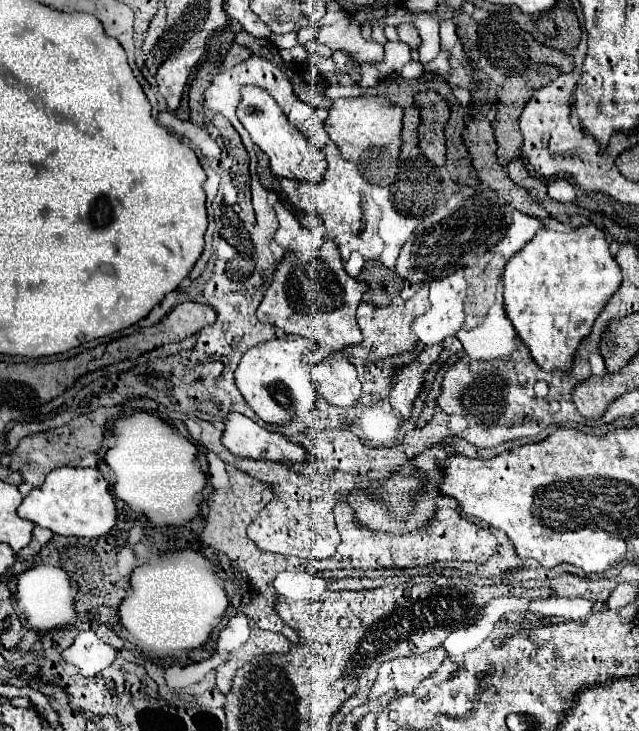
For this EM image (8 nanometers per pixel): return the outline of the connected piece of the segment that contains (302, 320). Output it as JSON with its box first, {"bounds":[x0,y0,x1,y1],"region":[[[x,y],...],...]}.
{"bounds":[258,241,366,395],"region":[[[324,241],[322,249],[314,255],[286,255],[284,261],[278,265],[274,281],[258,307],[258,319],[262,323],[276,325],[290,335],[308,337],[312,345],[310,353],[304,355],[304,362],[311,366],[310,376],[319,395],[318,385],[330,373],[330,361],[347,359],[342,355],[342,349],[358,345],[362,341],[362,333],[356,323],[356,309],[366,291],[366,283],[352,279],[344,271],[338,247],[332,241]]]}

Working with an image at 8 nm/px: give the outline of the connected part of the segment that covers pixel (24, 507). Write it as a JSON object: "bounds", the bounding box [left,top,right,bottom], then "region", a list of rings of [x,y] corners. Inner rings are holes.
{"bounds":[18,467,116,539],"region":[[[60,467],[48,473],[44,485],[32,489],[32,493],[24,497],[18,507],[18,517],[46,527],[56,535],[94,539],[106,535],[116,525],[116,505],[108,483],[98,469]]]}

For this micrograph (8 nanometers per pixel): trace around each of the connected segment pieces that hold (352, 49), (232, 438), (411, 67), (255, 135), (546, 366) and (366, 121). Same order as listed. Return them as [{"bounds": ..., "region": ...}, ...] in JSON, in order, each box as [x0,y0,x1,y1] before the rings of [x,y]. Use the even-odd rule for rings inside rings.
[{"bounds":[316,15,384,63],"region":[[[346,15],[332,25],[318,27],[316,41],[330,47],[332,51],[344,51],[358,63],[380,63],[384,61],[384,45],[376,41],[366,41],[360,35],[360,23]]]},{"bounds":[222,413,306,463],"region":[[[240,413],[228,415],[222,443],[234,457],[282,463],[306,461],[306,453],[300,445],[294,445],[280,433],[266,431],[264,427],[260,427],[258,423]]]},{"bounds":[400,61,424,79],"region":[[[408,61],[408,63],[402,67],[402,71],[400,71],[400,75],[402,75],[404,79],[418,79],[422,73],[424,73],[424,67],[422,67],[418,61]]]},{"bounds":[238,85,326,183],"region":[[[248,85],[242,89],[242,101],[238,105],[238,119],[250,133],[252,141],[268,155],[270,159],[270,171],[276,177],[284,179],[294,179],[294,181],[306,181],[306,183],[320,183],[326,171],[326,159],[322,151],[314,149],[306,137],[290,125],[286,115],[280,111],[276,101],[262,89]]]},{"bounds":[502,225,622,373],"region":[[[594,225],[580,227],[572,233],[542,227],[536,233],[536,237],[508,261],[504,269],[502,277],[504,311],[522,343],[530,349],[530,355],[540,369],[544,371],[558,369],[562,373],[570,373],[576,349],[590,335],[596,317],[600,315],[604,305],[612,299],[612,295],[620,287],[620,281],[622,281],[620,267],[610,255],[610,243],[606,235],[598,227]]]},{"bounds":[326,97,402,185],"region":[[[384,97],[336,99],[328,111],[326,133],[338,145],[342,159],[354,161],[360,173],[376,185],[394,185],[396,159],[402,147],[402,109]],[[346,135],[346,137],[344,137]]]}]

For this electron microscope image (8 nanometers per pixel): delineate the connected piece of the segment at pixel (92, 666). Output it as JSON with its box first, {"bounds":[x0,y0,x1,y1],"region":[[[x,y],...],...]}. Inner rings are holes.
{"bounds":[62,631,116,677],"region":[[[80,631],[76,641],[62,651],[62,657],[72,663],[82,677],[96,677],[116,659],[116,651],[102,643],[94,631]]]}

